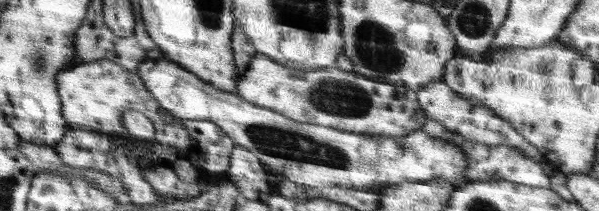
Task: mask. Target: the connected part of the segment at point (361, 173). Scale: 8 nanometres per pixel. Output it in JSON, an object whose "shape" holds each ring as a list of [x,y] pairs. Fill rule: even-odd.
{"shape":[[[157,58],[154,60],[147,60],[138,65],[136,72],[139,77],[146,84],[146,88],[150,90],[153,96],[157,99],[159,106],[165,109],[173,118],[179,120],[209,120],[218,125],[237,145],[242,145],[245,149],[248,149],[262,164],[271,167],[271,169],[277,169],[279,173],[283,173],[289,181],[295,181],[295,183],[301,183],[301,185],[309,185],[309,187],[329,187],[329,185],[339,185],[339,187],[355,188],[355,189],[379,189],[385,185],[405,183],[406,181],[419,182],[442,179],[443,181],[450,181],[453,185],[457,185],[460,181],[463,183],[470,183],[464,181],[464,173],[466,173],[466,161],[468,157],[455,145],[443,138],[431,137],[422,127],[416,129],[410,134],[403,137],[384,136],[384,135],[359,135],[359,133],[345,133],[340,129],[333,129],[324,125],[315,125],[312,123],[301,123],[295,121],[293,118],[287,118],[281,113],[276,113],[274,110],[263,108],[262,106],[252,105],[250,102],[244,101],[238,96],[238,94],[229,93],[227,90],[220,90],[209,82],[203,81],[200,77],[197,77],[194,73],[187,71],[183,66],[178,63],[171,62],[167,58]]]}

